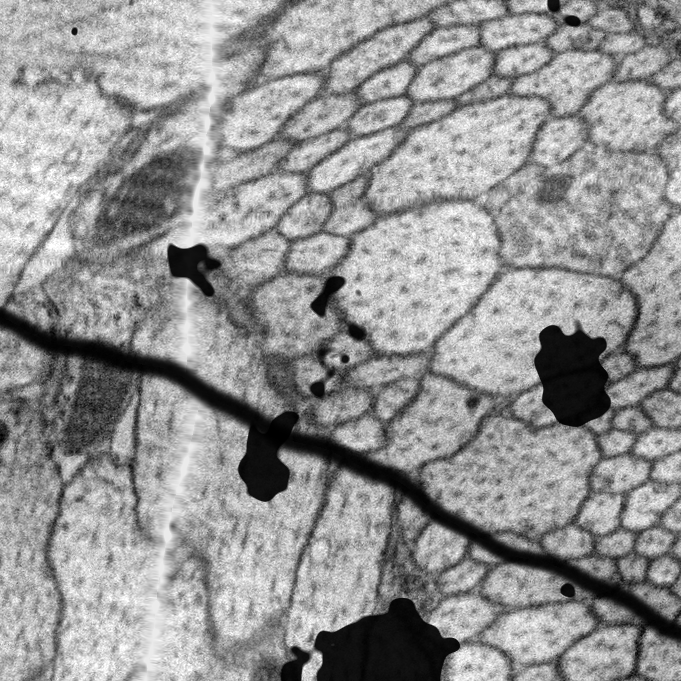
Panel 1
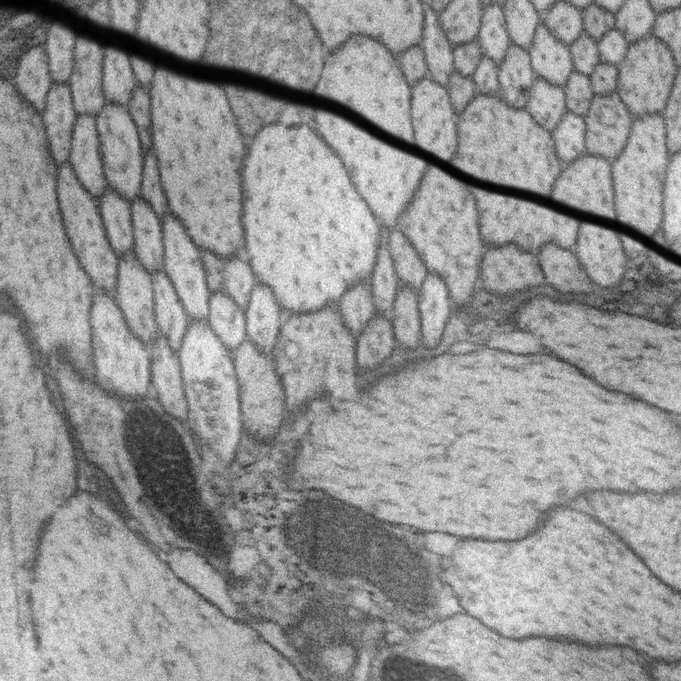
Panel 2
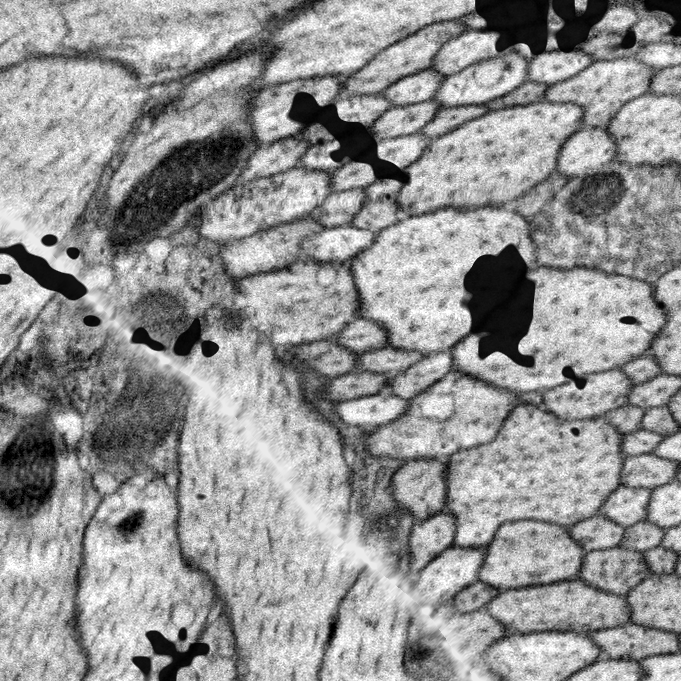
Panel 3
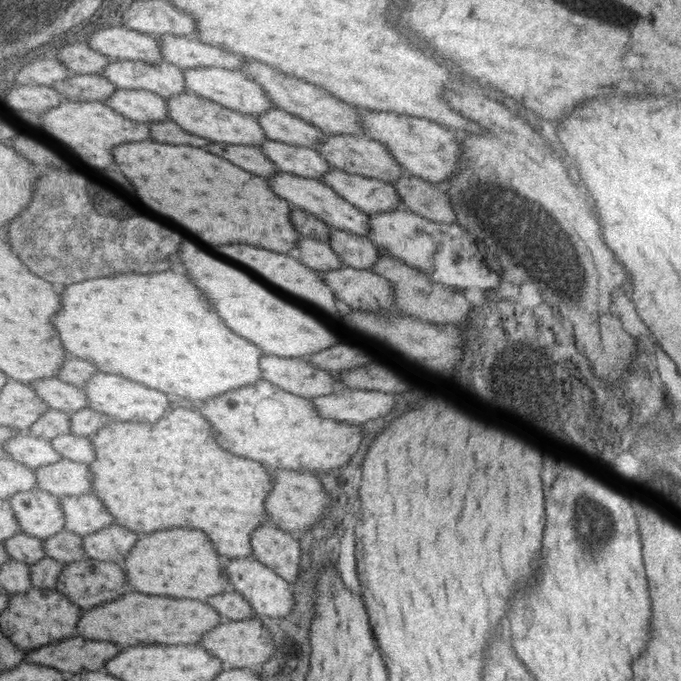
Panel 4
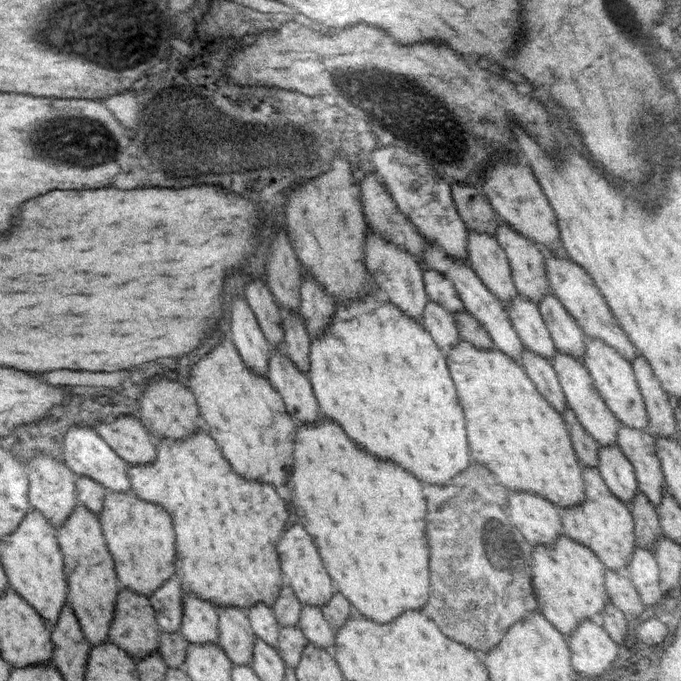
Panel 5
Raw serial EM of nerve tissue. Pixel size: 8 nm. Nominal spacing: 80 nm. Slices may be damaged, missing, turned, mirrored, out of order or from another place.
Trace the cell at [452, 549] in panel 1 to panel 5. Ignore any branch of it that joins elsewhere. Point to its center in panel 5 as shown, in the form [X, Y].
[84, 451]

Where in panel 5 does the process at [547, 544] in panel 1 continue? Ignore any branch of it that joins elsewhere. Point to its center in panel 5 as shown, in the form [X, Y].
[166, 602]

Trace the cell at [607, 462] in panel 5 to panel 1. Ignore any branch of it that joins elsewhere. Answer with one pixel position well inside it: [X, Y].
[515, 62]

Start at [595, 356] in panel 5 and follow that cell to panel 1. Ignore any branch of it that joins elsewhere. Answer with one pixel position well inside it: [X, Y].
[440, 42]

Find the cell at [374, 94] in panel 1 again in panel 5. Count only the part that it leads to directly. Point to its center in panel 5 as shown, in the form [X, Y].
[565, 334]

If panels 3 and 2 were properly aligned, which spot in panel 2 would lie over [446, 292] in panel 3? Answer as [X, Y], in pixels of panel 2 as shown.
[326, 232]

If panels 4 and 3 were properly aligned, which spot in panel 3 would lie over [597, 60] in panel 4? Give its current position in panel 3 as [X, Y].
[95, 33]

